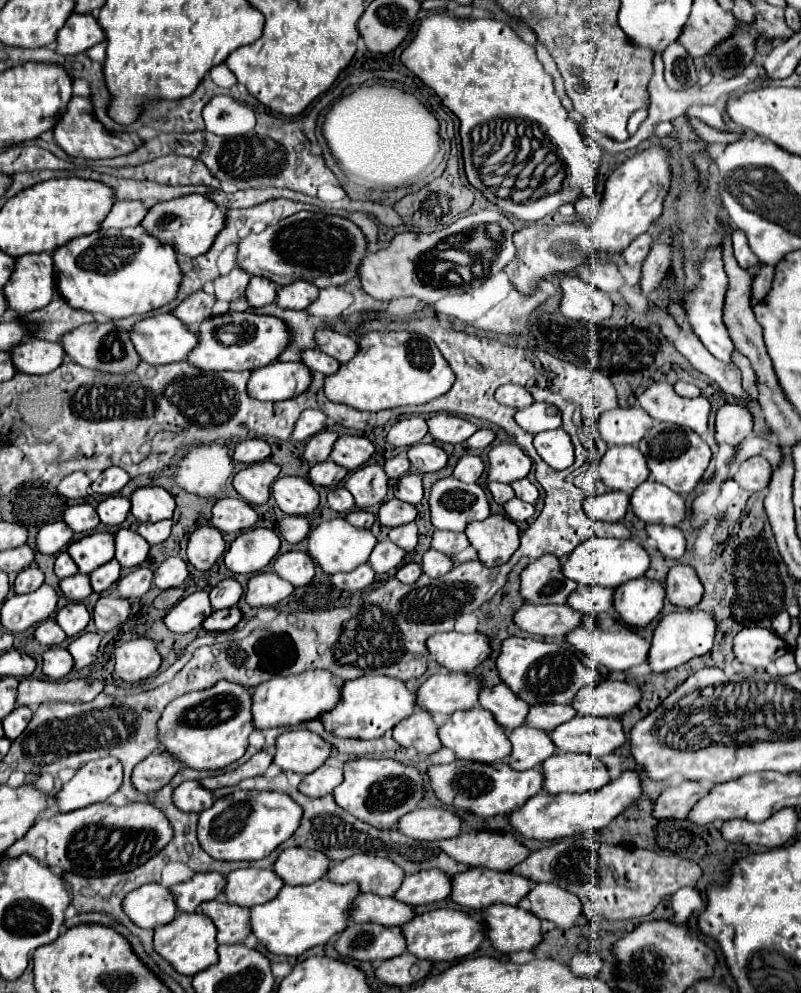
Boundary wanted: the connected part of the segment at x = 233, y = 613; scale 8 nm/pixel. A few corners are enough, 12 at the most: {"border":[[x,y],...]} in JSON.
{"border":[[239,607],[213,611],[207,631],[229,631],[241,621]]}

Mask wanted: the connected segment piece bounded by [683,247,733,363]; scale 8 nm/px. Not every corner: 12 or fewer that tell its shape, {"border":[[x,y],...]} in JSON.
{"border":[[721,247],[707,253],[687,319],[701,343],[731,363],[723,325],[727,275]]}

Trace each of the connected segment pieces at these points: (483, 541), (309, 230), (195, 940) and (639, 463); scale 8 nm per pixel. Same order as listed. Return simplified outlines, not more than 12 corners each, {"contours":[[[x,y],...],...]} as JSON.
{"contours":[[[505,515],[465,533],[485,567],[507,563],[519,529]],[[299,211],[237,245],[249,275],[319,289],[355,279],[367,237]],[[203,913],[155,929],[155,951],[179,973],[217,963],[217,929]],[[609,447],[599,475],[615,491],[635,489],[649,477],[641,451]]]}

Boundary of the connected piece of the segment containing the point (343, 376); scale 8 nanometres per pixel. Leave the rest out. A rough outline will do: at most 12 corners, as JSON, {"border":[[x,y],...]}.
{"border":[[373,331],[325,377],[361,411],[423,405],[455,373],[425,335]]}

